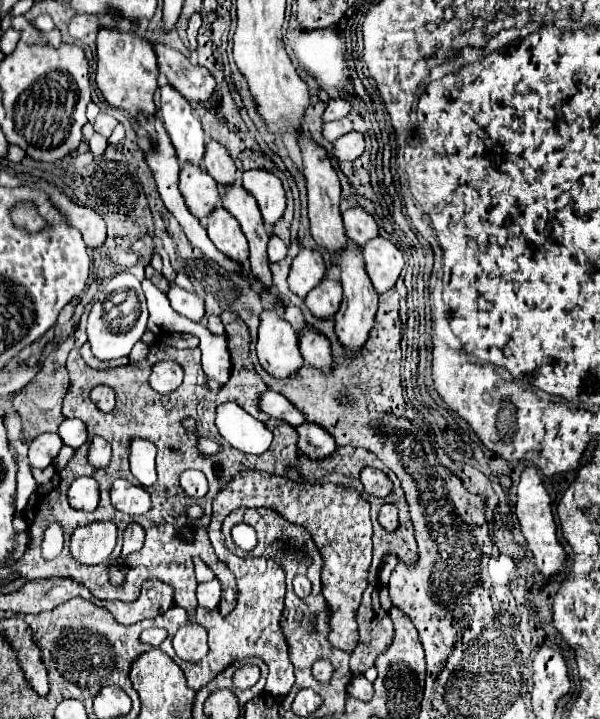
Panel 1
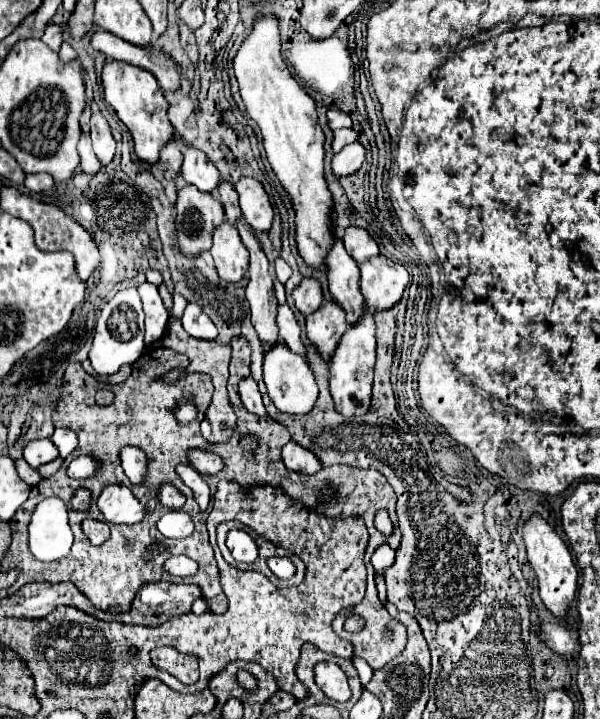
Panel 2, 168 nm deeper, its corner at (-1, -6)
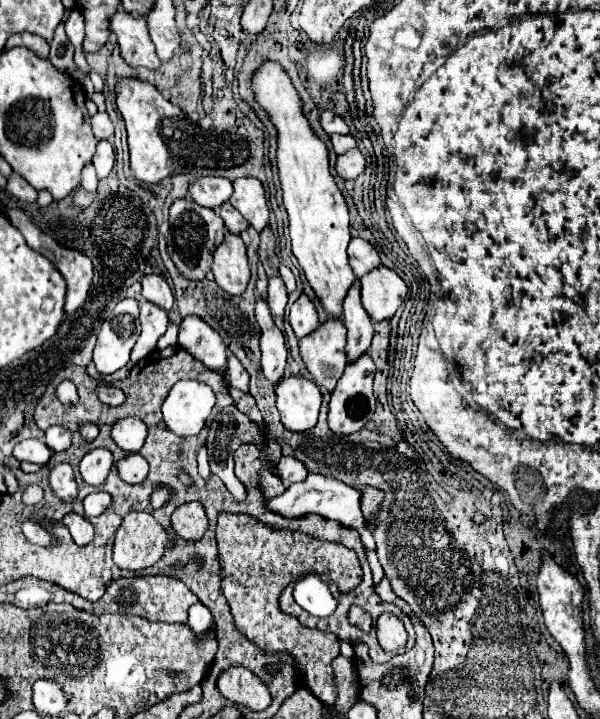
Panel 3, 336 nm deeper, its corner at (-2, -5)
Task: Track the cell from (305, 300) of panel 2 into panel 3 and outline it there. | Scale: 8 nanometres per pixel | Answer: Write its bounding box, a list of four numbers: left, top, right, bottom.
[288,295,318,339]

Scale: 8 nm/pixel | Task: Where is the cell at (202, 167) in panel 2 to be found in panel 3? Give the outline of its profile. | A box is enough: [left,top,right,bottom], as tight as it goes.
[190,177,232,209]

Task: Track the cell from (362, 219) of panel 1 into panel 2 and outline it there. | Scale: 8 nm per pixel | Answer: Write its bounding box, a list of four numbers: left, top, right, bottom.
[343,226,379,264]

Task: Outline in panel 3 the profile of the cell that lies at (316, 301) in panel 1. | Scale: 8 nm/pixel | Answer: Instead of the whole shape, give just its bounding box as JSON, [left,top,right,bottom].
[300,319,346,391]

